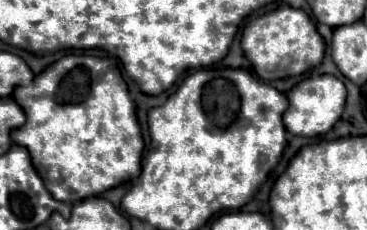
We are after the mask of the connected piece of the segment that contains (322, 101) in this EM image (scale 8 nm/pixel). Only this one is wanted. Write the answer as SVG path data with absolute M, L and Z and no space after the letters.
M317 75L317 77L303 79L287 93L289 109L283 115L283 123L285 127L289 127L289 133L293 135L303 135L303 137L325 135L341 117L345 107L345 97L347 97L345 85L333 75Z

